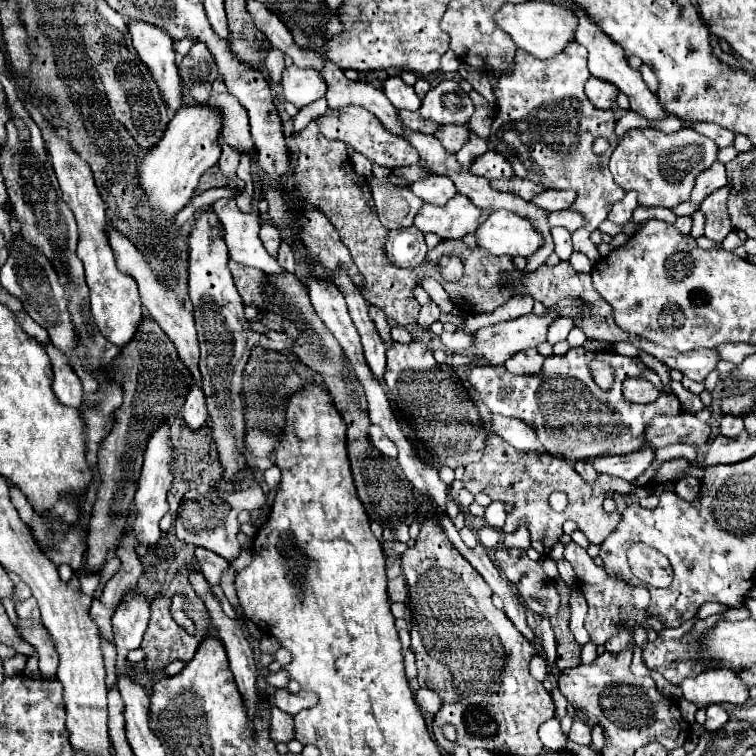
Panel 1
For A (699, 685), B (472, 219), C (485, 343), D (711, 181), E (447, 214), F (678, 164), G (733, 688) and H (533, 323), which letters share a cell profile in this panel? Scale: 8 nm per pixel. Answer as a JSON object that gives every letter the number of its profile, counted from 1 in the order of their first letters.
{"A":1,"B":2,"C":3,"D":4,"E":2,"F":5,"G":1,"H":3}

